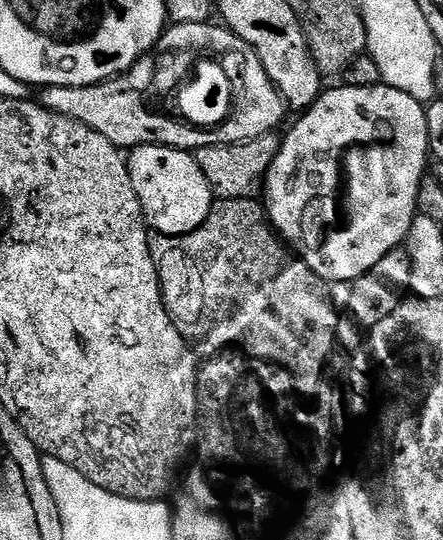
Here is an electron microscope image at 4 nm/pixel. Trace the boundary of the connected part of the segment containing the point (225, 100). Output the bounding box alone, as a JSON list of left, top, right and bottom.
[39,21,287,152]

